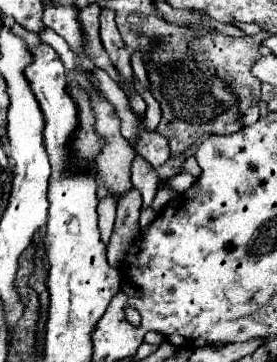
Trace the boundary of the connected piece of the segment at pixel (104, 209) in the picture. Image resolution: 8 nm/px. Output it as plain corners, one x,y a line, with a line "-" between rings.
106,197
100,200
97,206
97,213
99,215
98,225
101,233
101,239
106,245
108,245
113,233
116,219
116,208
116,200
112,197

